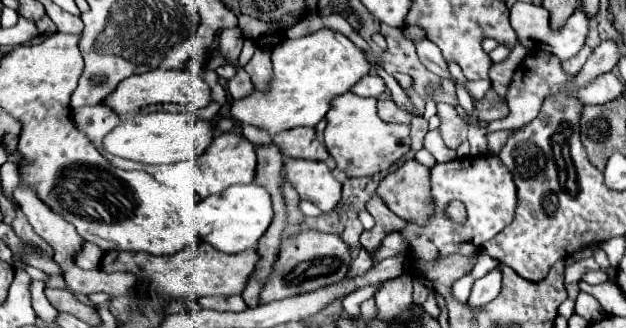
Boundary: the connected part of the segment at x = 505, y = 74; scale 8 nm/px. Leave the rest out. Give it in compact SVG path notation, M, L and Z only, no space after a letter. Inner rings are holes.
M518 42L510 55L500 63L494 63L489 70L489 78L492 82L492 89L505 101L508 85L510 84L514 72L518 65L522 63L524 57L530 53Z

